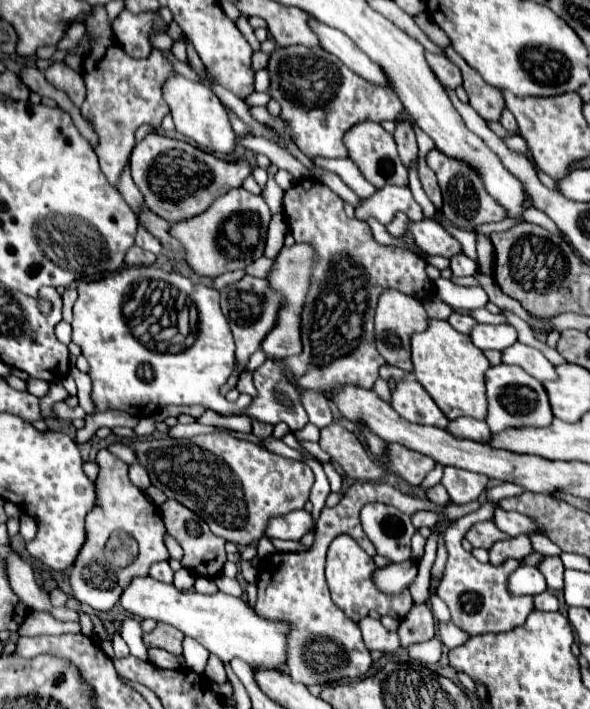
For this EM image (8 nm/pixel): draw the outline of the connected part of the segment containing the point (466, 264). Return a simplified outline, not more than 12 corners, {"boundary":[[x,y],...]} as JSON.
{"boundary":[[461,253],[451,259],[455,277],[477,273],[477,263]]}

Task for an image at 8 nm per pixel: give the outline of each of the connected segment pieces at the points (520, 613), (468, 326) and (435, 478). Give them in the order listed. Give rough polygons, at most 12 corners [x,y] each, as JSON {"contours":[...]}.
{"contours":[[[503,482],[445,529],[449,559],[437,595],[467,635],[511,631],[533,611],[507,577],[519,561],[477,561],[467,531],[524,489]],[[453,313],[447,319],[457,331],[471,333],[475,319]],[[443,467],[435,471],[423,479],[419,489],[425,493],[429,487],[437,485],[443,475]]]}

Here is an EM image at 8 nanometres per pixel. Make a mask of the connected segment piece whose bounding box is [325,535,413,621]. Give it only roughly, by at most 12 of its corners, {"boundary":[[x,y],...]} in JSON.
{"boundary":[[347,535],[329,545],[333,603],[353,621],[371,609],[403,621],[411,595],[387,597],[373,559]]}

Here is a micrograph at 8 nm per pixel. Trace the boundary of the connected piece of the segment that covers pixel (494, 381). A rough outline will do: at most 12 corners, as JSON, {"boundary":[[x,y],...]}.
{"boundary":[[515,365],[485,373],[491,433],[549,425],[543,383]]}

